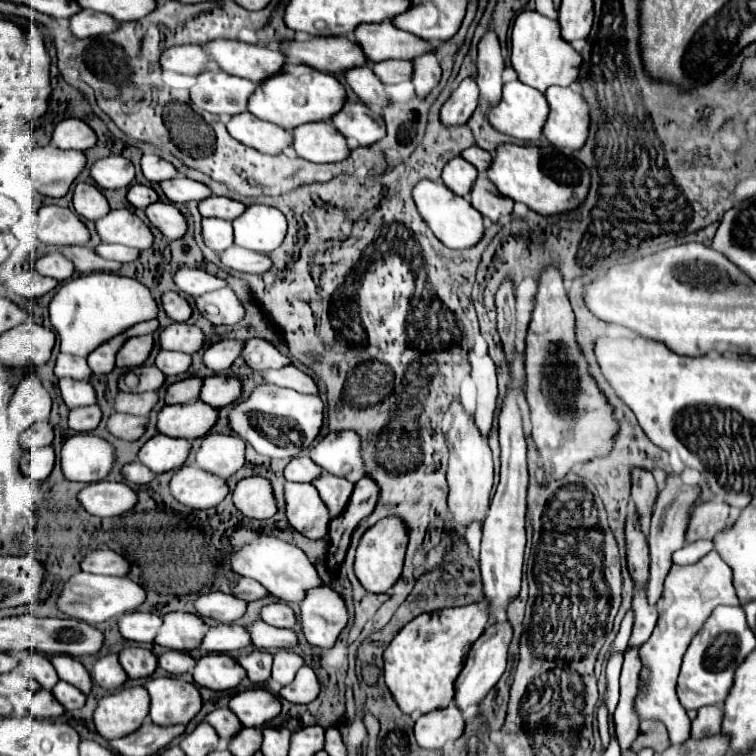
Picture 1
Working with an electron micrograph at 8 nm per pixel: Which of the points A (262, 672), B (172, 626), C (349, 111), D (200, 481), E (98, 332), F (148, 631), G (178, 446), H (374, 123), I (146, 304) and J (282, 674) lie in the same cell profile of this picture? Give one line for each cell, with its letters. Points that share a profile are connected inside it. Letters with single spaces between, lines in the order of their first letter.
A
B
C H
D
E I
F
G
J

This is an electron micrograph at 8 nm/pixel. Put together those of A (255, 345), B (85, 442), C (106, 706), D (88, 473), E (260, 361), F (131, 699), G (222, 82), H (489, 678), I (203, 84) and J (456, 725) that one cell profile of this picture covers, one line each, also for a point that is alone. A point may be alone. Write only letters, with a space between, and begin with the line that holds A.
A E
B D
C F
G I
H
J

